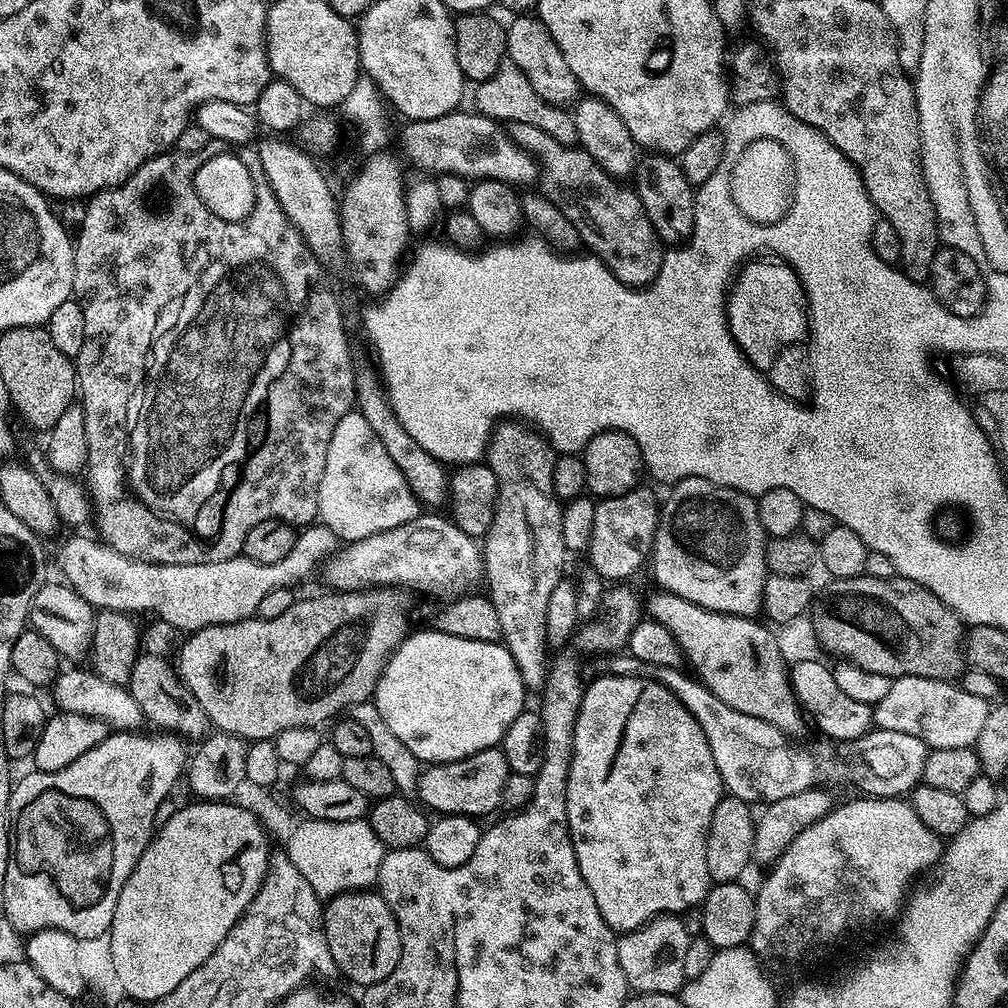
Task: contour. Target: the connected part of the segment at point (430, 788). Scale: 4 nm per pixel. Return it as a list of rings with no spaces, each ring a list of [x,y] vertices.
[[[499,747],[487,748],[470,758],[425,767],[418,776],[418,798],[433,813],[481,818],[501,807],[502,786],[509,776],[508,763]]]

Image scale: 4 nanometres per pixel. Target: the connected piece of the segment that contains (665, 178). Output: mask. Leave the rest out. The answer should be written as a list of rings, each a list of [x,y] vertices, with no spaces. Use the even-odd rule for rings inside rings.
[[[648,154],[637,163],[634,173],[634,191],[640,205],[646,210],[661,244],[683,246],[692,238],[696,197],[693,185],[686,182],[679,163],[663,154]]]

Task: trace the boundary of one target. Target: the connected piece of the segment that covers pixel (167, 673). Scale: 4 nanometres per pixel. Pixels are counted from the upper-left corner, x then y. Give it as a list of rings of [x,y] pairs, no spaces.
[[[142,654],[136,660],[134,670],[127,687],[131,696],[143,710],[145,721],[160,727],[161,731],[177,735],[183,739],[201,741],[210,730],[210,721],[201,703],[198,702],[193,692],[184,685],[179,673],[168,664],[165,657]]]

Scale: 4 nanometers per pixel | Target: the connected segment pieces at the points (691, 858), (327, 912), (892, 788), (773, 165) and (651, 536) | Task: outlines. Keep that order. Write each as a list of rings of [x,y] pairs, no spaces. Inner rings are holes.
[[[643,674],[639,676],[603,675],[593,684],[591,681],[585,687],[582,706],[578,710],[578,722],[574,726],[572,765],[566,786],[566,814],[568,829],[572,831],[574,854],[578,858],[578,870],[582,870],[582,878],[586,886],[590,886],[590,894],[594,894],[594,902],[598,902],[598,910],[602,918],[606,918],[613,932],[623,934],[634,931],[661,914],[684,914],[687,908],[695,909],[703,905],[708,890],[714,883],[710,870],[706,866],[706,842],[710,830],[710,818],[714,818],[714,806],[718,806],[721,796],[725,795],[725,790],[722,778],[718,774],[718,766],[714,766],[714,754],[710,754],[710,742],[706,742],[706,734],[702,734],[702,726],[698,726],[690,710],[682,706],[682,702],[666,685]]]
[[[361,890],[358,892],[344,892],[341,896],[331,897],[323,905],[324,917],[324,941],[330,950],[330,958],[335,971],[340,971],[348,980],[353,980],[359,986],[367,986],[382,982],[392,973],[394,966],[398,966],[398,958],[402,950],[398,922],[386,906],[386,902],[380,897],[379,891]]]
[[[878,727],[862,734],[862,738],[841,743],[839,748],[845,776],[864,791],[861,793],[872,798],[900,798],[911,793],[924,779],[924,766],[930,751],[927,744],[910,734]]]
[[[758,138],[756,142],[750,142],[737,158],[725,161],[726,178],[730,181],[729,199],[736,212],[754,222],[756,228],[774,223],[778,213],[790,214],[796,159],[798,157],[784,140]]]
[[[637,486],[633,488],[631,492],[623,492],[620,496],[609,496],[601,499],[596,505],[596,509],[594,510],[594,534],[590,534],[590,542],[586,549],[586,557],[588,556],[589,562],[592,563],[589,564],[591,571],[596,572],[604,582],[628,582],[628,579],[630,579],[643,564],[645,567],[646,561],[649,559],[652,551],[652,543],[656,541],[656,527],[660,525],[661,505],[658,503],[658,500],[656,504],[655,494],[652,493],[650,489],[644,487],[645,486]]]

